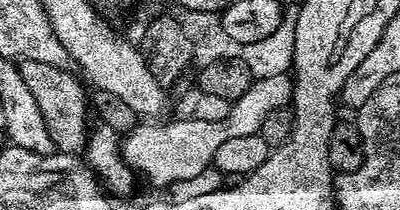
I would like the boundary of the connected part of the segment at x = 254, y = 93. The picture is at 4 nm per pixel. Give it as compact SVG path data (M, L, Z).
M287 73L255 79L249 89L240 98L231 102L231 110L229 115L225 115L225 119L197 119L194 115L191 115L188 116L188 121L173 121L168 126L155 125L159 123L136 124L135 128L122 138L122 154L132 169L138 171L142 176L144 173L153 184L169 187L175 180L192 179L193 176L211 167L217 155L217 147L223 146L228 139L238 139L240 135L253 135L260 132L267 116L274 109L288 108L292 97L293 81Z

